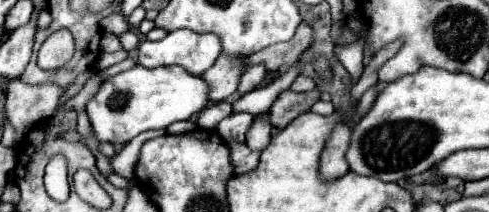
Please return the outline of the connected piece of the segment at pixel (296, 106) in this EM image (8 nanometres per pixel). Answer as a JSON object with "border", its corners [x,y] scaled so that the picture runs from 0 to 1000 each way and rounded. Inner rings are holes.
{"border":[[[579,429],[566,476],[554,505],[554,590],[558,637],[566,637],[591,571],[611,552],[616,533],[628,533],[632,505],[652,476],[652,429],[628,429],[628,439],[603,439],[603,429]]]}

